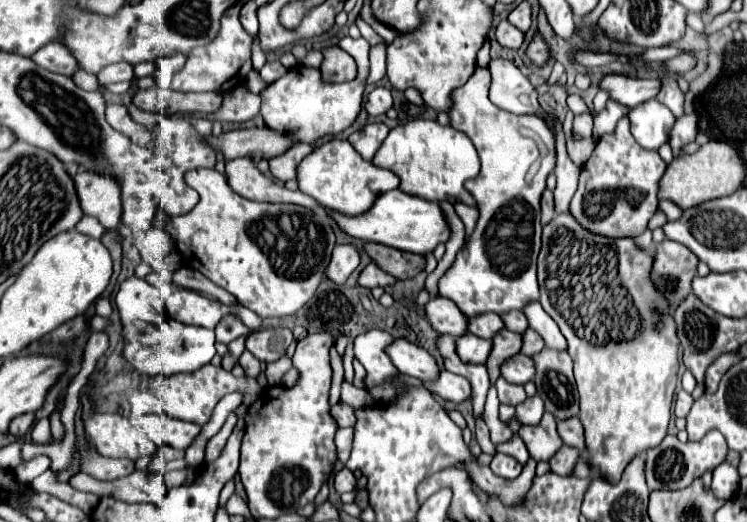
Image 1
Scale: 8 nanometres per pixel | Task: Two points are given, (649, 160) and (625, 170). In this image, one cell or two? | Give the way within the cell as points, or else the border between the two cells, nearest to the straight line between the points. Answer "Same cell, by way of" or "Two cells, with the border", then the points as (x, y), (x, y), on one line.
Same cell, by way of (636, 164)

